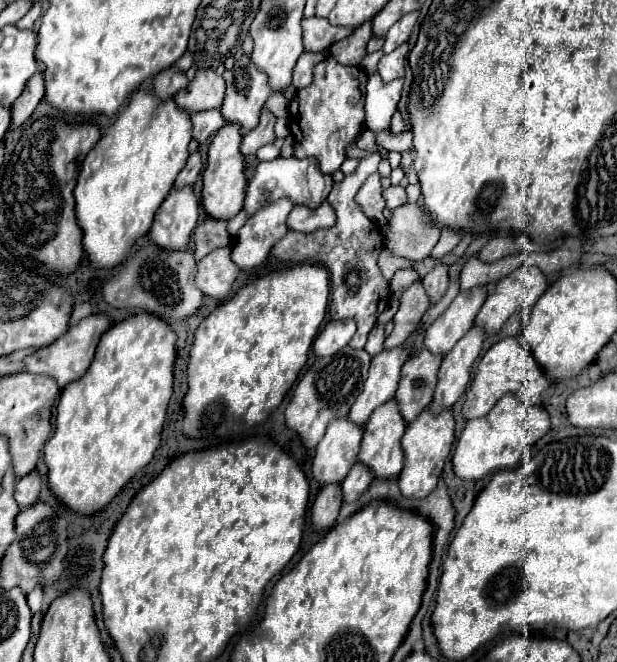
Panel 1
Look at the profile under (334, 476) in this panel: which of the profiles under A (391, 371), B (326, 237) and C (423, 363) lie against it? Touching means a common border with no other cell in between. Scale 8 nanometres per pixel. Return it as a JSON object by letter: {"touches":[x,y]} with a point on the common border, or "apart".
{"A":{"touches":[354,422]},"B":"apart","C":"apart"}

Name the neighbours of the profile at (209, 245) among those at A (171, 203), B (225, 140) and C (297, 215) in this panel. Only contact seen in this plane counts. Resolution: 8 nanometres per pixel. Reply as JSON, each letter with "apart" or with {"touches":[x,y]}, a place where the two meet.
{"A":{"touches":[194,229]},"B":{"touches":[218,218]},"C":"apart"}

